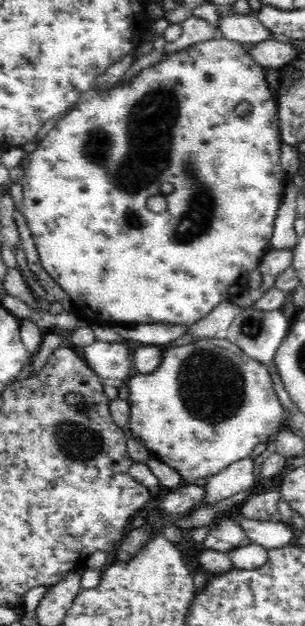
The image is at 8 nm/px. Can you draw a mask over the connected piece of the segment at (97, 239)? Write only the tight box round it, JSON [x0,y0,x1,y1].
[20,38,289,325]

